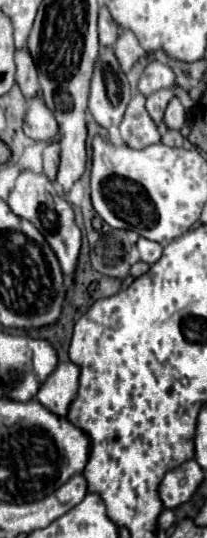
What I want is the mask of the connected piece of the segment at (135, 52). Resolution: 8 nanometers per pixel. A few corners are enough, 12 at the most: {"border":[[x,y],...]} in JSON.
{"border":[[123,31],[113,51],[125,73],[145,55],[131,31]]}

